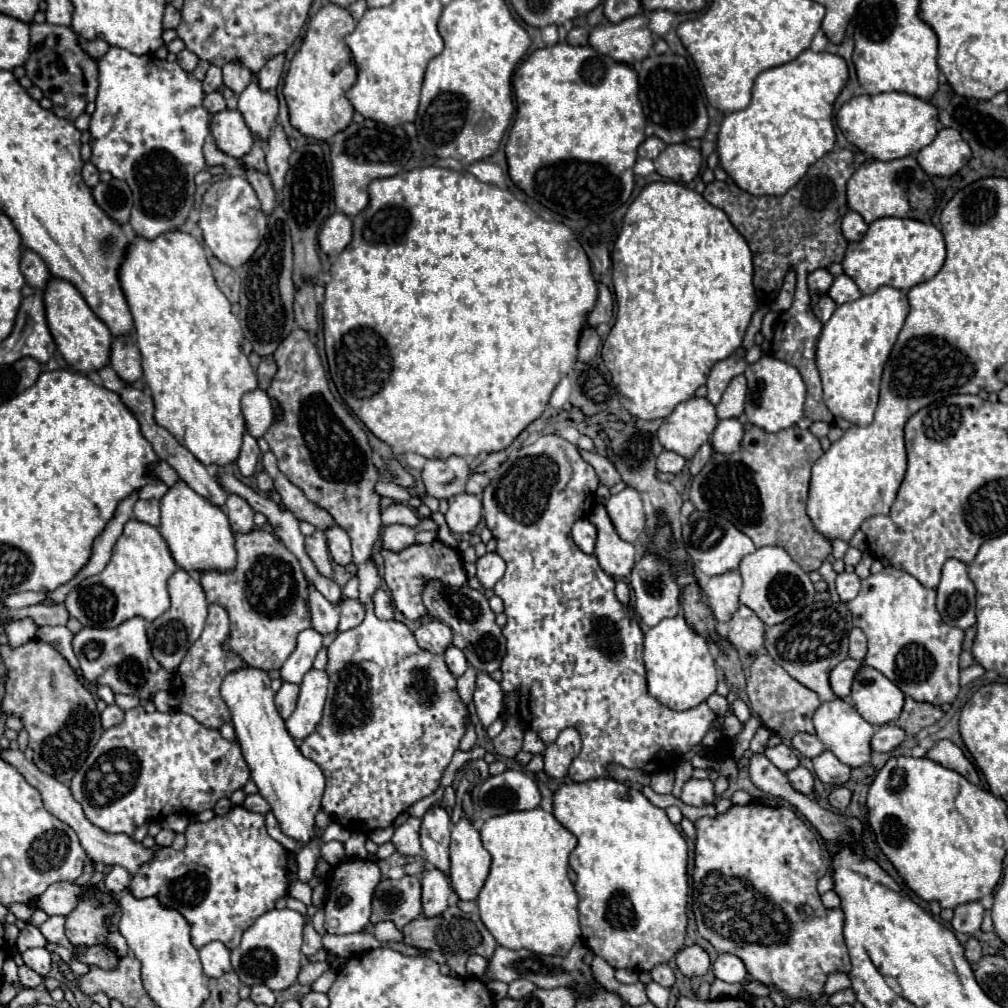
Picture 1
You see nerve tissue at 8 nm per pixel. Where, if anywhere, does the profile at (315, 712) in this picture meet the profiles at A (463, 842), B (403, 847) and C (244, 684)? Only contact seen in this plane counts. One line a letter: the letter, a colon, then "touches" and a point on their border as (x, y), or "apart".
A: apart
B: apart
C: touches (288, 733)

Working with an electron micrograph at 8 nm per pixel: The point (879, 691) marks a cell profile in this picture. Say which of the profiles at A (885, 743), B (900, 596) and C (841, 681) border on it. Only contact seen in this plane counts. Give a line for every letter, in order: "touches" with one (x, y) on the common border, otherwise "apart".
A: touches (885, 724)
B: touches (886, 678)
C: touches (852, 682)

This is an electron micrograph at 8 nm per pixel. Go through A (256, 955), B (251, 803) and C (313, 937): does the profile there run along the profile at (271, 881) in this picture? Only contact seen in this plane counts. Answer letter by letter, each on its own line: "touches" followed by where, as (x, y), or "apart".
A: touches (250, 926)
B: touches (253, 810)
C: apart

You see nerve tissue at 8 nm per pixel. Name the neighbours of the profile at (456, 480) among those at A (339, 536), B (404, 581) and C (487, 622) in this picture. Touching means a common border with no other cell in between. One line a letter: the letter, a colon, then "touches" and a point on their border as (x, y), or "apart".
A: apart
B: apart
C: apart

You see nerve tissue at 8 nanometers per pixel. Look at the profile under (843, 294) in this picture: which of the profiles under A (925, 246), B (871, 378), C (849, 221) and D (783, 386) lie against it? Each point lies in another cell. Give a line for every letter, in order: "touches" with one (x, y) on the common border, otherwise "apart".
A: touches (854, 282)
B: touches (850, 301)
C: apart
D: apart

